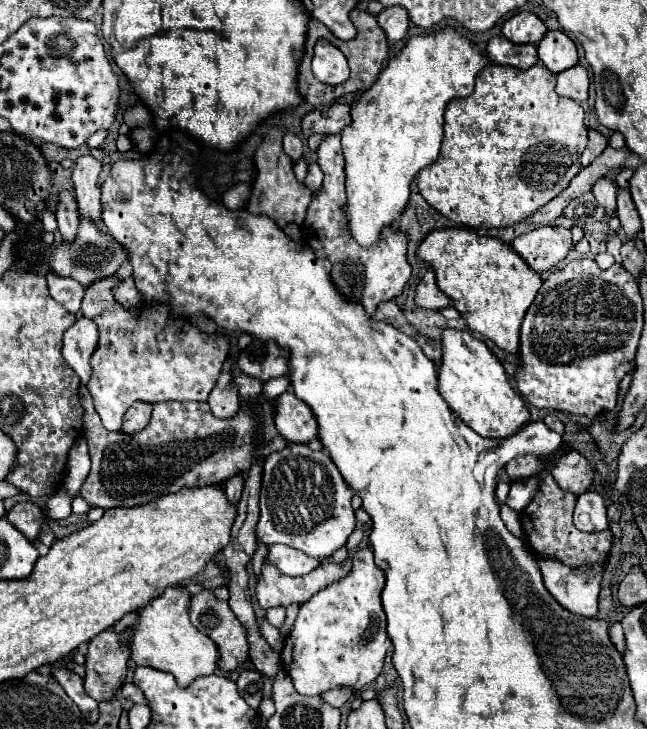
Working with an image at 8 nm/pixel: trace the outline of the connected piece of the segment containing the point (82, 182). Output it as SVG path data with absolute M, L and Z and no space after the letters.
M80 156L72 168L74 194L78 200L78 208L82 216L92 218L102 228L100 218L100 188L98 174L102 172L102 164L94 156Z

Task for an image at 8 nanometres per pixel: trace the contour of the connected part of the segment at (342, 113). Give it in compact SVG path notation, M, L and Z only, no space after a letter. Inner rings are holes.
M328 104L308 112L302 118L304 136L340 134L350 122L350 104Z

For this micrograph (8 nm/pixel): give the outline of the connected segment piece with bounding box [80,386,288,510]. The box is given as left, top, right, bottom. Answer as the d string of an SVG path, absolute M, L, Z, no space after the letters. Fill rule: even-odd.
M86 386L80 388L80 404L84 408L84 438L88 438L92 458L92 470L80 494L92 506L104 510L142 506L182 488L226 482L236 474L248 472L254 462L288 446L288 440L274 426L276 402L266 400L262 394L254 408L240 400L238 414L224 420L210 412L208 402L158 402L154 404L150 424L134 434L106 430Z

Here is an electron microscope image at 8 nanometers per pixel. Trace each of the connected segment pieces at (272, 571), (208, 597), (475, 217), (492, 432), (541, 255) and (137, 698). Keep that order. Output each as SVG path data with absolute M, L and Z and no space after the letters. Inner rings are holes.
M346 558L346 560L340 562L340 564L338 564L338 562L332 562L332 560L324 560L322 566L318 566L316 570L312 570L312 572L306 574L306 576L286 576L286 574L280 574L270 562L264 562L262 574L260 574L258 584L256 584L256 596L258 596L258 602L260 602L260 606L262 606L264 610L274 608L274 606L288 608L292 602L296 602L296 604L302 606L302 604L308 602L320 588L324 588L324 586L328 586L328 584L332 584L332 582L344 578L344 576L350 572L350 568L352 568L352 560L350 560L350 558Z
M202 590L200 594L192 596L192 602L190 602L190 620L192 620L192 624L202 634L210 636L214 640L214 644L218 646L218 668L220 670L230 672L230 670L242 668L242 664L248 660L248 640L246 640L244 626L234 616L234 612L230 610L228 602L218 600L212 590Z
M488 64L476 76L474 92L468 98L452 100L446 108L440 156L434 164L418 172L418 188L424 200L456 224L468 228L500 228L526 220L538 208L556 198L580 172L580 154L584 152L588 138L582 106L560 98L554 92L554 86L556 76L540 64L528 70Z
M444 330L438 382L440 394L450 404L450 408L480 436L508 438L530 420L530 412L522 396L510 386L504 366L486 348L484 342L476 340L468 332Z
M540 226L514 238L510 246L516 248L516 254L528 264L530 270L542 274L568 256L572 248L572 234L562 226Z
M126 682L126 684L122 686L122 696L124 696L126 700L132 700L134 704L140 704L140 702L146 702L146 700L144 700L144 694L142 694L142 690L140 690L138 686L130 684L130 682Z

